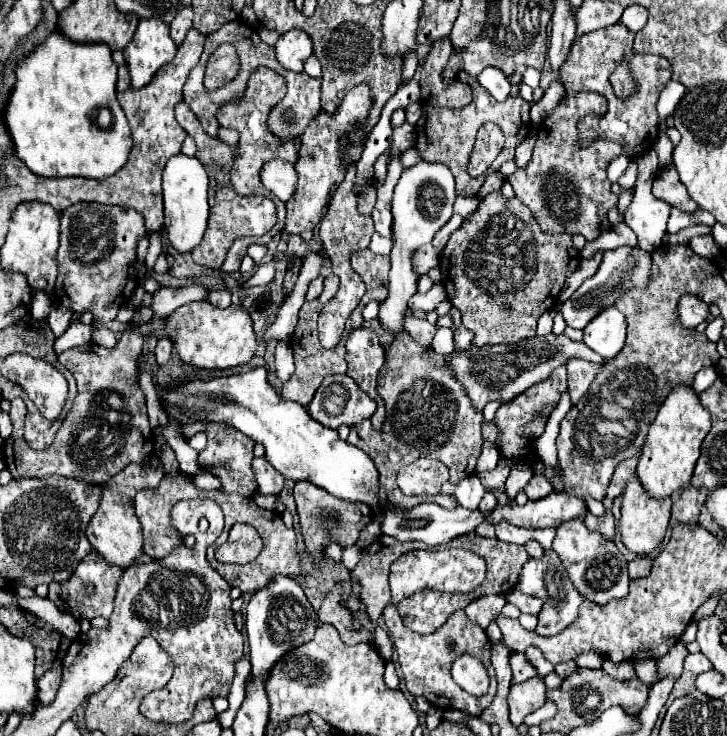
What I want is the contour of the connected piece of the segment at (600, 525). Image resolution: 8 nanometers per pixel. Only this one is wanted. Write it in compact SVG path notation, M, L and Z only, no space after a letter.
M606 512L604 516L592 516L592 514L586 514L584 516L584 524L588 530L592 532L600 532L602 536L606 536L608 540L614 538L614 518L610 512Z

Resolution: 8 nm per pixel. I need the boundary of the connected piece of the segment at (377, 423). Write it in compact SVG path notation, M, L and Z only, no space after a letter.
M364 326L352 330L346 342L346 362L348 362L346 374L354 378L356 384L378 404L378 410L370 422L380 432L386 418L386 408L384 400L380 400L380 394L376 392L378 372L384 366L384 346L380 344L378 336Z

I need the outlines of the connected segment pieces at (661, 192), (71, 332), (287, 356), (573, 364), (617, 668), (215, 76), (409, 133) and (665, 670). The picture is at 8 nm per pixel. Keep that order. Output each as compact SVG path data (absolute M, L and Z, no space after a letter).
M670 166L666 170L660 170L654 178L654 186L652 186L652 194L660 200L666 200L668 204L680 208L682 212L694 212L698 206L692 204L686 188L680 184L678 176L676 176L676 168Z
M80 320L74 322L74 328L68 328L58 340L56 340L56 354L70 350L74 346L86 346L92 342L92 326L82 324Z
M278 342L276 346L276 374L282 382L286 382L294 372L294 360L292 360L292 348L288 342Z
M568 360L568 392L570 392L570 400L572 406L578 404L578 400L586 394L586 390L590 388L594 376L602 370L602 364L594 364L588 360Z
M604 660L602 668L616 680L636 680L636 670L634 670L634 664L632 662L620 662L620 664L614 664L612 660Z
M224 44L222 48L218 48L206 66L206 78L204 78L204 86L206 88L220 88L224 86L228 80L232 80L238 72L238 54L234 50L232 44Z
M408 122L400 127L393 127L390 161L393 160L397 154L414 147L416 144L415 137L415 127Z
M678 642L676 646L672 646L670 652L658 660L658 680L664 680L668 676L678 680L684 670L686 654L688 654L688 650L686 650L684 642Z

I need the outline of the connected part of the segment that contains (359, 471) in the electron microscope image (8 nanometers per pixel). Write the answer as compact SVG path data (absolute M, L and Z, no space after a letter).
M264 366L252 368L246 374L228 378L212 378L208 382L188 382L162 396L168 416L176 422L222 422L266 448L266 460L288 480L308 480L332 496L348 502L364 502L374 510L376 520L384 522L384 508L378 502L378 472L372 458L356 446L342 442L338 432L322 426L308 410L294 400L284 400L268 382Z

